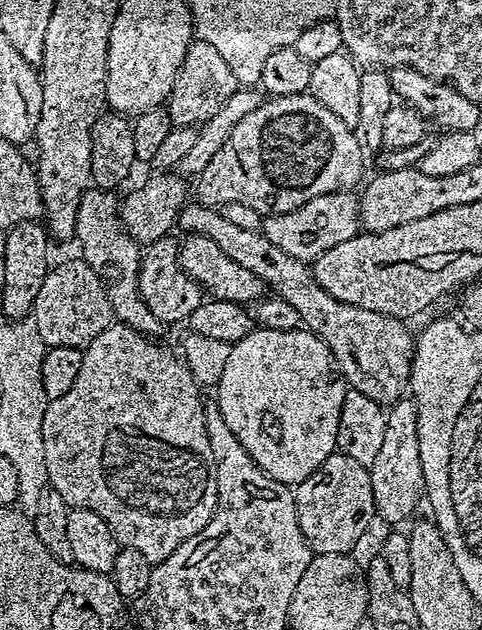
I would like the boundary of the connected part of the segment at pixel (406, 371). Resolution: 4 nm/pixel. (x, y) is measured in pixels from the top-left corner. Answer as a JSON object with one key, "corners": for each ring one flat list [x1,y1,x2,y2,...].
{"corners":[[189,201,180,210,178,227,184,233,210,237,230,261,238,261,242,269,254,273,267,288,272,290,273,287,275,298,294,305,301,324,313,331,328,346,330,353,334,353,334,361,338,361,338,369,351,390,366,393,370,401,385,409,405,398,412,377,412,355,416,352,413,332,408,332,409,324,405,320,374,313,374,309,358,309,358,305,346,305,346,301,330,297,316,280,315,270,309,264,282,253,282,249,260,231,241,229,232,224,223,210]]}

